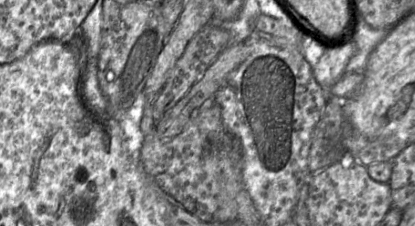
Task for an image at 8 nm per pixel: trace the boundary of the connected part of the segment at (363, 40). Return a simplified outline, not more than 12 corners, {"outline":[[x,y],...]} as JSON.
{"outline":[[360,17],[355,52],[345,72],[363,72],[369,55],[390,28],[373,28]]}

